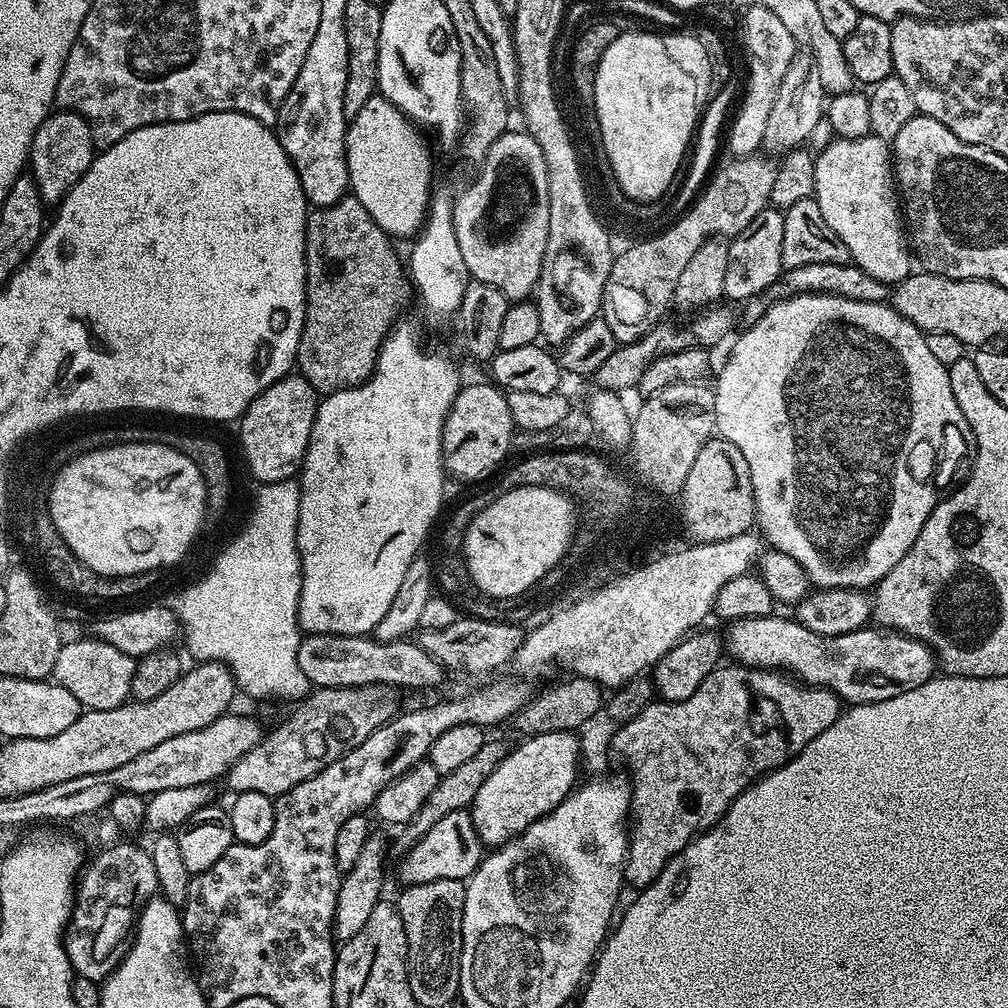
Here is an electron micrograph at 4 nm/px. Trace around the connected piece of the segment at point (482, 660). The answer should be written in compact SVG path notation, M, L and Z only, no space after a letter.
M457 618L454 626L446 626L446 630L421 631L418 642L449 673L469 672L472 676L480 676L483 672L492 672L509 663L516 655L518 646L525 638L525 629L516 622L499 620L474 620Z

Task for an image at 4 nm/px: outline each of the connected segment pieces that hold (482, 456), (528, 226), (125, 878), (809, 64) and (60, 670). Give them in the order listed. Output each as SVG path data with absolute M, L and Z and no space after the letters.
M465 383L448 411L443 430L443 450L444 471L449 477L487 481L493 475L491 472L512 452L514 425L507 395L495 383L487 383Z
M509 130L503 132L499 138L490 146L484 163L479 165L475 180L463 189L455 197L452 206L452 217L454 218L454 234L458 234L458 247L462 250L462 262L466 262L466 270L473 280L481 280L506 294L510 302L524 302L535 293L536 283L542 270L542 262L546 254L546 238L550 234L550 190L546 190L546 158L542 158L542 148L527 130Z
M113 843L105 847L92 860L92 865L85 867L78 877L76 903L72 910L72 919L64 937L64 949L72 964L73 973L82 979L103 982L115 970L122 959L122 949L129 943L130 933L138 919L138 913L158 892L158 874L154 870L151 851L147 847L139 848L136 844Z
M806 52L797 53L779 84L778 94L767 115L761 147L777 156L801 147L823 121L826 112L826 93L819 79L818 66Z
M87 639L61 643L54 673L55 683L70 690L70 694L78 698L81 709L114 710L132 695L136 660L130 654L122 654L118 646L110 646L104 640Z

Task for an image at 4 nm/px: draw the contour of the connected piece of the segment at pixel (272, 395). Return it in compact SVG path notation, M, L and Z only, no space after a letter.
M299 374L283 376L274 382L245 410L238 421L240 448L252 476L261 485L291 480L304 467L304 455L314 426L318 394L310 382Z

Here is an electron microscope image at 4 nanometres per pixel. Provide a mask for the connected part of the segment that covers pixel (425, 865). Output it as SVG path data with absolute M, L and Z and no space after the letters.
M465 810L454 814L446 814L446 818L442 818L442 822L434 822L434 826L430 826L430 830L426 830L424 837L407 849L403 856L404 861L400 864L401 885L421 884L422 882L434 882L435 880L467 881L468 877L476 873L476 868L482 859L482 845L474 830L471 811Z

